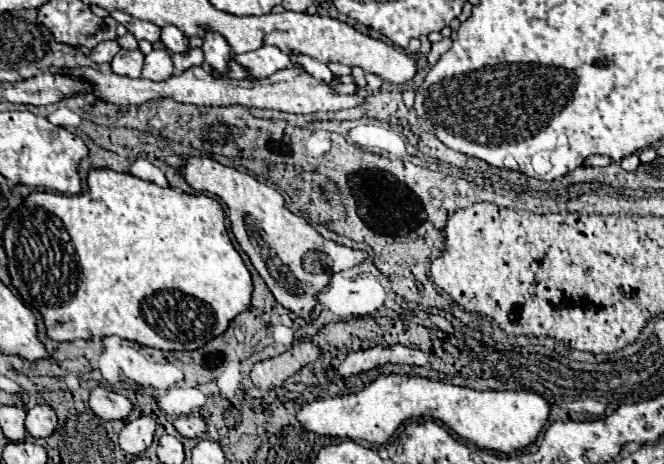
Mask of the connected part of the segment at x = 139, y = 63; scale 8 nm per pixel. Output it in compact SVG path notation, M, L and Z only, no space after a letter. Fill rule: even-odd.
M120 49L116 57L110 61L112 71L116 75L126 75L126 77L140 77L142 67L144 67L144 53L140 49Z

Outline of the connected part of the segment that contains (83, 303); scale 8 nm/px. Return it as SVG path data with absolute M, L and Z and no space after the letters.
M90 169L88 189L78 195L60 195L60 193L48 193L48 191L36 191L28 195L20 203L20 207L12 211L12 215L8 217L2 239L4 239L4 251L8 259L8 273L12 279L12 287L18 291L18 295L30 309L40 311L46 325L46 333L54 341L118 335L122 339L136 341L152 349L192 351L192 349L204 347L206 341L224 333L228 323L250 305L250 293L252 293L250 271L246 269L240 253L234 249L226 233L222 205L208 195L188 195L172 187L160 187L156 183L142 181L138 177L132 177L130 173L118 173L110 169Z

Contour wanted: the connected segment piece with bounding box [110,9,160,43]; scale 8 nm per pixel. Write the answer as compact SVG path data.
M120 9L110 11L110 17L112 17L114 21L118 21L118 23L122 23L138 41L140 41L140 39L148 39L150 43L160 41L160 27L156 27L156 25L150 23L150 21L136 19L136 17L128 15L126 11L120 11Z

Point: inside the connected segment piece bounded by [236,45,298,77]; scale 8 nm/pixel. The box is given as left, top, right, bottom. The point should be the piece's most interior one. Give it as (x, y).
(267, 60)

